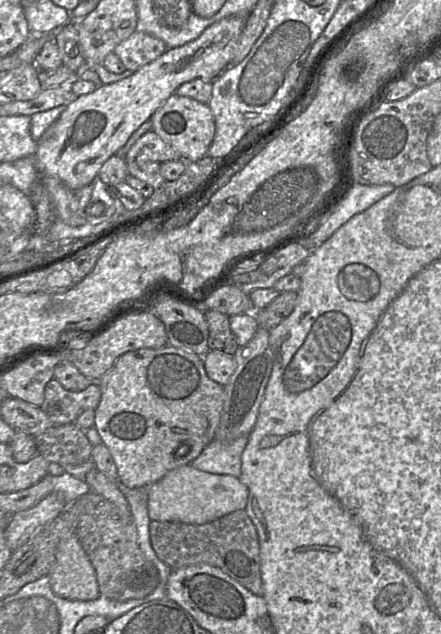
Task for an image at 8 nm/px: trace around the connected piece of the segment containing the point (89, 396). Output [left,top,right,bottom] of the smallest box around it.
[40,378,101,425]

